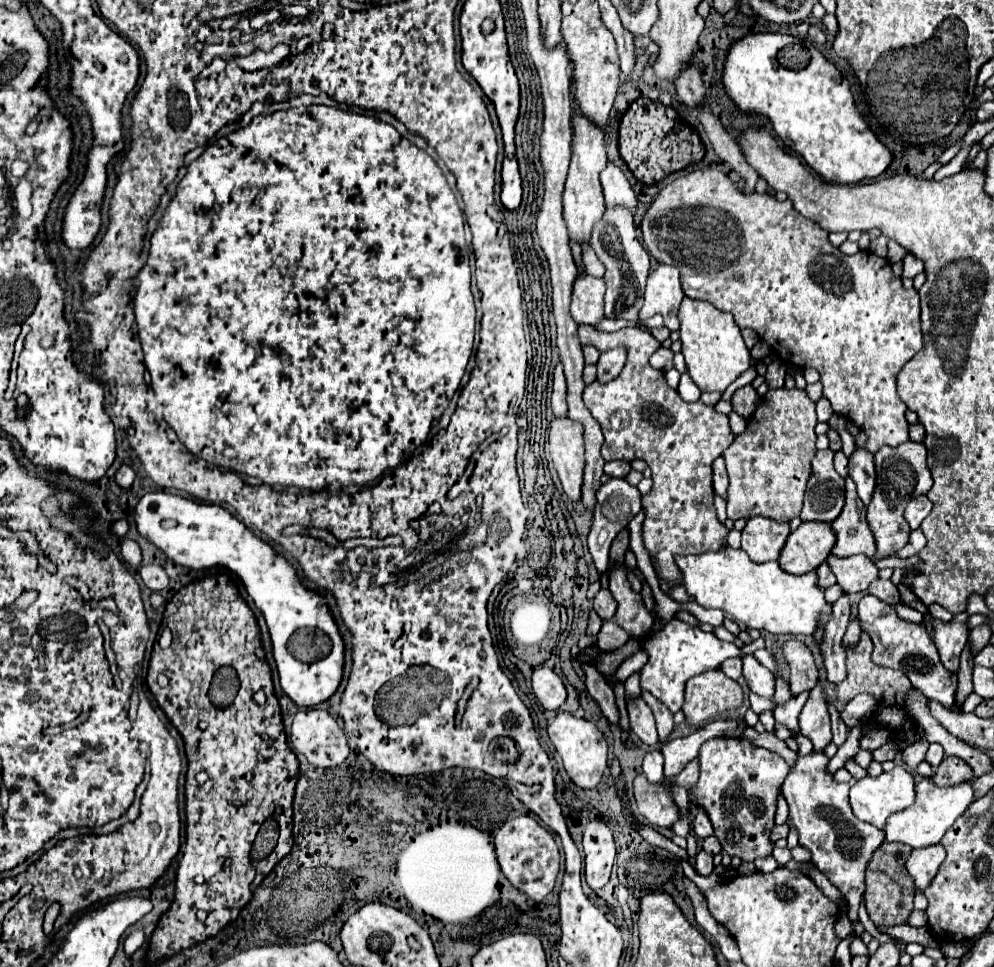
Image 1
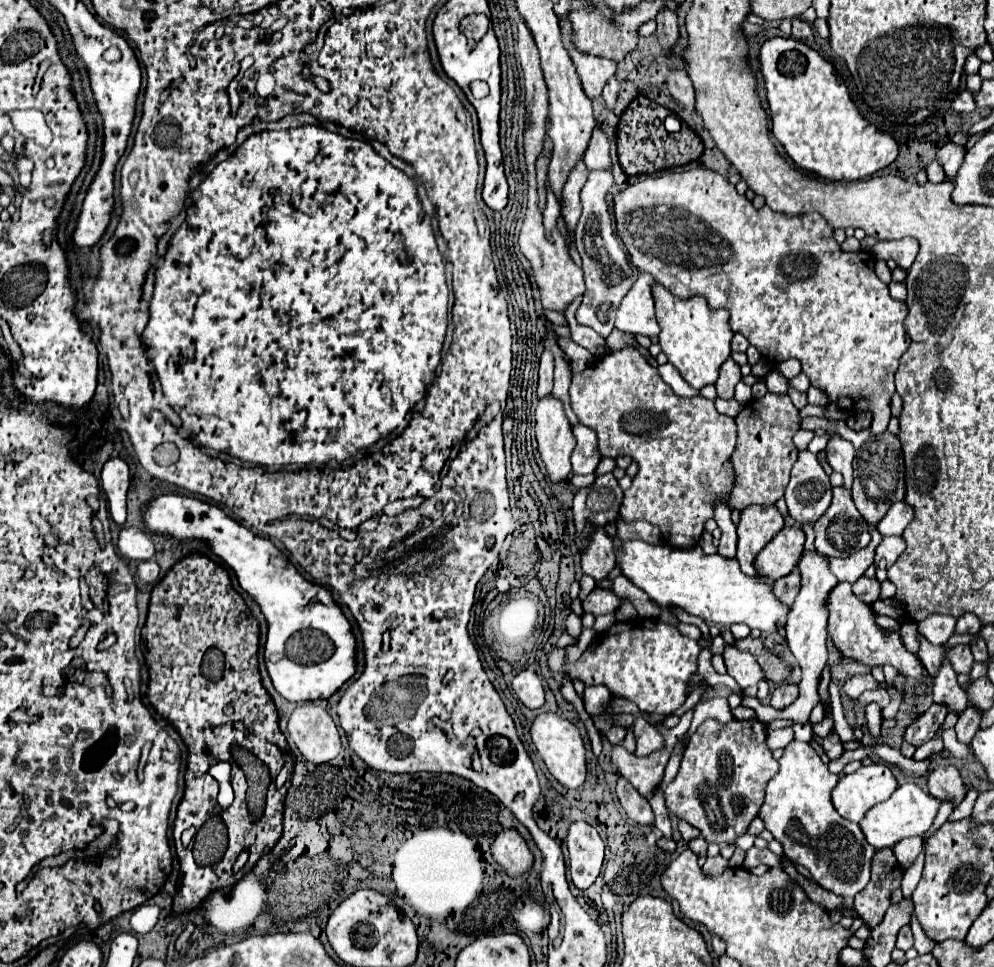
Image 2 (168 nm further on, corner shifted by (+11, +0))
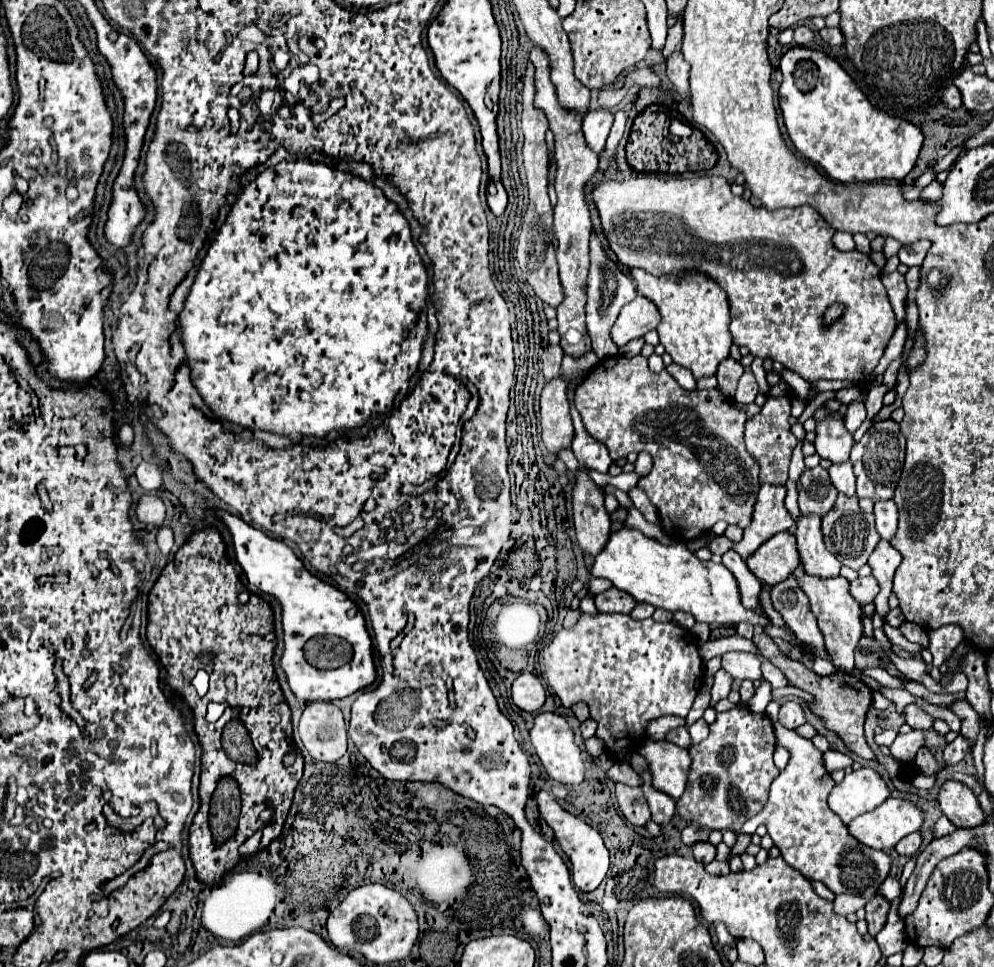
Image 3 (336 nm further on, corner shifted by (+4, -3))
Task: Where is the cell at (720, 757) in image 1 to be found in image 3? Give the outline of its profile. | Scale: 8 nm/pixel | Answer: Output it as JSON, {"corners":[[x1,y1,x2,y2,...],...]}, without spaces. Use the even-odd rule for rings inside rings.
{"corners":[[736,707,730,711,718,713,716,721,710,725,710,735,702,743,690,747,692,767,688,773,686,791,676,801,676,813,684,821,700,823,700,827,710,829,710,831,712,829,718,829,718,831,732,829,734,833,738,833,750,817,762,811,764,803,768,801,768,787,780,775,778,767,772,761,772,753,776,749,774,737,776,737,774,727,766,713,752,713,748,707]]}

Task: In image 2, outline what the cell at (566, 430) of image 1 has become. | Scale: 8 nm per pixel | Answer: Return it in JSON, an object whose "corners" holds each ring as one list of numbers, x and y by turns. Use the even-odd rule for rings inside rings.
{"corners":[[551,394,541,398,535,408,535,436,549,478,553,482,565,482,571,474,571,452,575,448,575,438,561,400]]}

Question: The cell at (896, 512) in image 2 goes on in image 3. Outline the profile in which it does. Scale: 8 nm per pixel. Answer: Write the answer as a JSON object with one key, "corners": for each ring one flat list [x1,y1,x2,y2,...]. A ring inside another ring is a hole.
{"corners":[[876,501,874,503,874,515,876,515,876,531,882,539,890,541,892,535,896,535,898,527,898,507,892,501]]}

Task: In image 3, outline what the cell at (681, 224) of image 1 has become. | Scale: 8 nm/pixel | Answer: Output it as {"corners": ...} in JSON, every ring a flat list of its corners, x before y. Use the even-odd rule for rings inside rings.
{"corners":[[654,175,648,177,636,177,630,181,602,181,596,189,594,189,594,201,602,219,602,229,604,235,610,241,610,249,618,255,618,259,628,265,628,267,640,267,652,275,666,275,672,273,674,269,680,271,702,271,704,275,708,275,710,279,714,279,728,295,730,301,730,315,732,315,732,323,730,323,730,333,736,345,746,345,750,349,750,353,754,357,762,357,762,359,772,359,772,361,780,361,786,369,796,371,800,377,804,377,806,381,818,381,818,379,840,379,840,381,850,381,854,387,866,387,880,357,884,355,890,337,896,331,896,315,892,309,892,303,888,299,888,293,882,285,882,277,880,277,880,267,870,259,870,255,860,253,860,251,850,251,850,253,842,253,834,247,832,237,834,237,834,229,808,205,804,207,796,207,796,209,776,209,776,211,766,211,764,207,752,207,746,199,734,195,730,191,730,183,724,177,712,177,712,175,692,175,692,177,670,177,670,179,660,179],[832,303,840,303,844,305,844,315,842,319,836,319,836,323,826,325,824,323,824,311,828,311,828,307]]}

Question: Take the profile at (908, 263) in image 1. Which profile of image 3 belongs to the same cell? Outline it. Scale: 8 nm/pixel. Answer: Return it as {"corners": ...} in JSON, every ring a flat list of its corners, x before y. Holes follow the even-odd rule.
{"corners":[[926,239,924,241,916,241,912,245,904,245,900,251,898,251,898,257,904,265,908,267,914,267,914,265,922,265,928,249,930,249,932,243,928,243]]}

